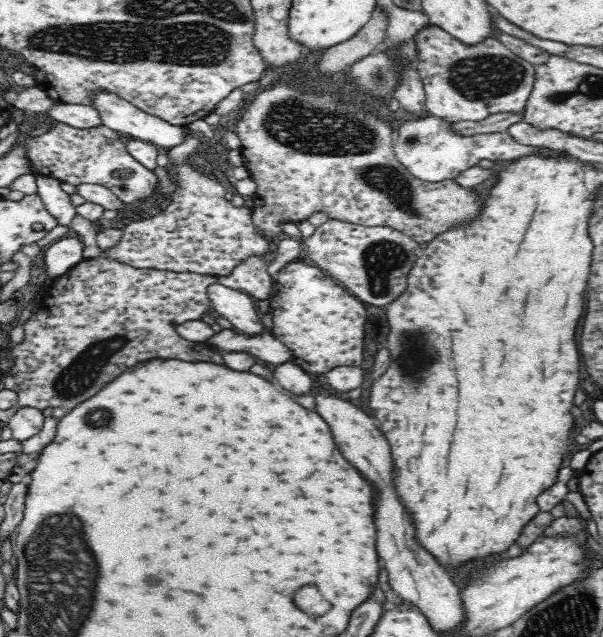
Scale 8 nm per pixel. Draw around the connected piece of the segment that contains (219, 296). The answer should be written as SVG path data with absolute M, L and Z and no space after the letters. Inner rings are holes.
M221 282L208 287L210 306L225 319L235 325L241 333L261 333L263 325L259 319L259 310L253 305L253 299L245 292L231 289Z

